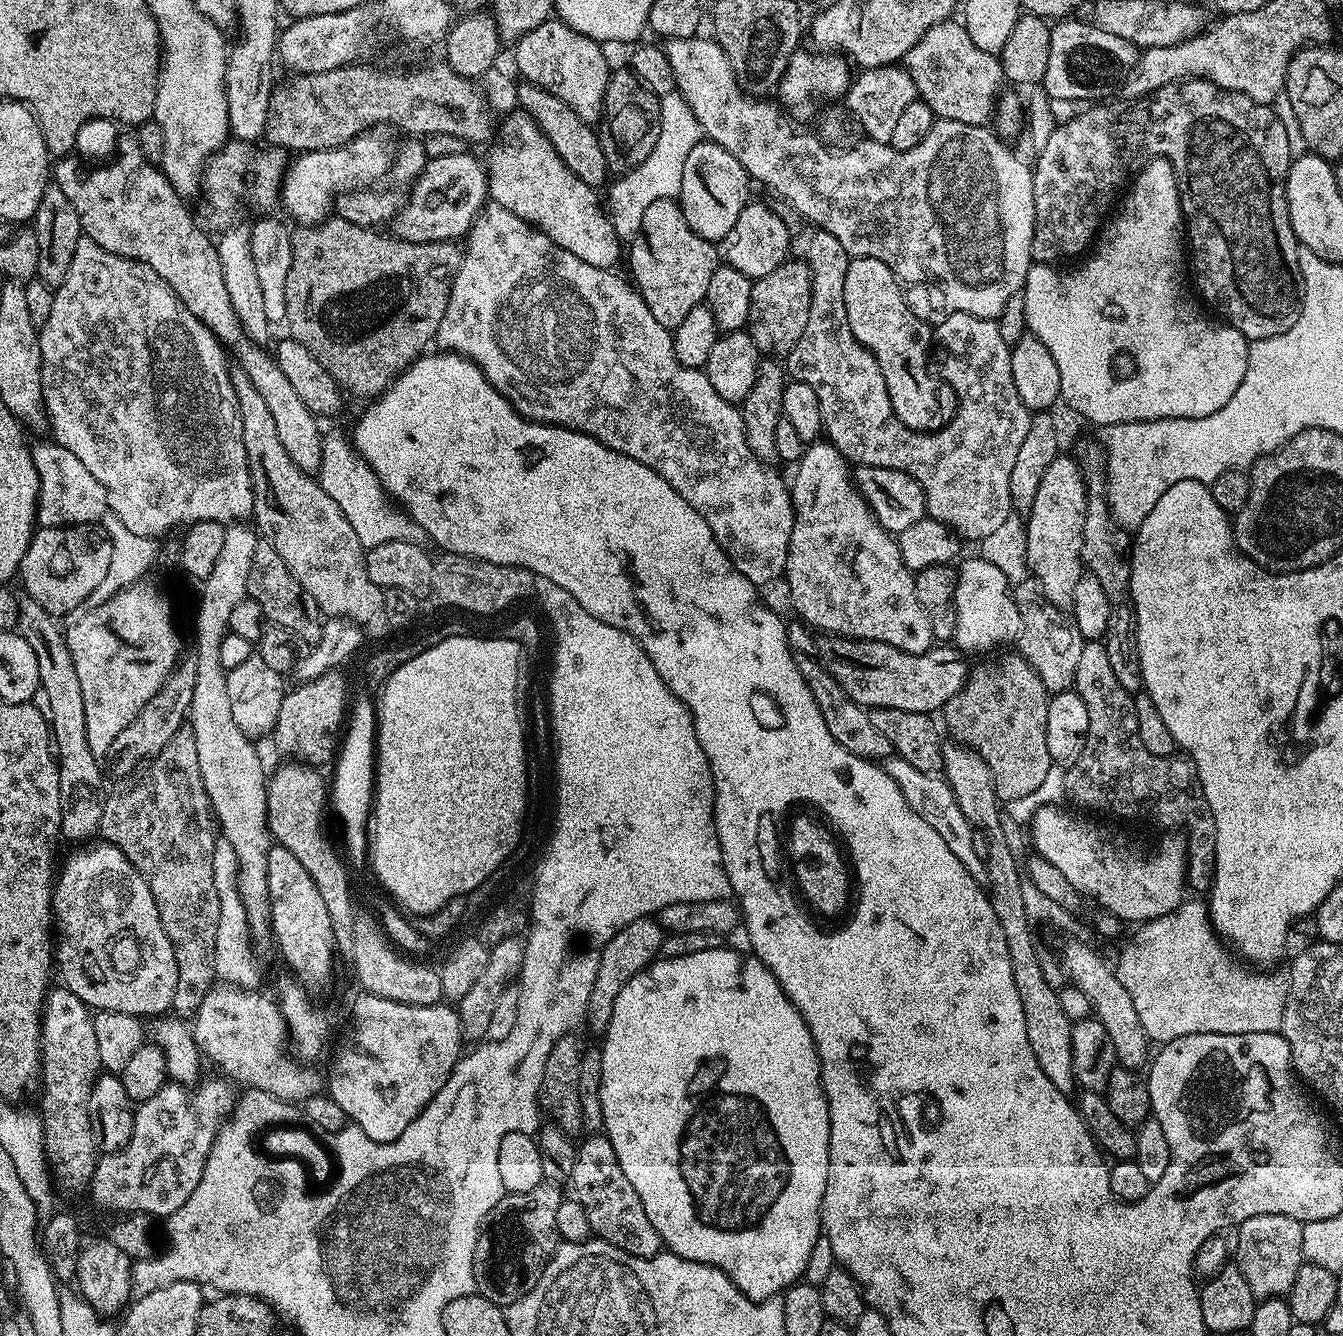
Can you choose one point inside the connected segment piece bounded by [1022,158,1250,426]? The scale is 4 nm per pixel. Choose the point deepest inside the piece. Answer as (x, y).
(1130, 343)

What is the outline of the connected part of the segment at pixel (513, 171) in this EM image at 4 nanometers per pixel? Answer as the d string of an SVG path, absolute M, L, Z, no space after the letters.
M522 110L515 111L505 118L501 128L499 125L500 141L498 136L491 145L493 148L488 152L488 160L486 156L488 195L491 203L518 214L518 218L522 218L527 224L535 224L538 231L544 232L558 246L562 246L562 250L570 250L574 258L582 258L582 262L590 262L590 266L615 269L616 263L619 260L621 263L622 260L622 248L620 252L622 241L615 232L605 205L603 203L600 205L600 200L596 197L599 196L597 189L582 182L582 178L575 176L566 166L566 162L558 158L554 146L550 146L546 134L542 134L542 130L531 116Z

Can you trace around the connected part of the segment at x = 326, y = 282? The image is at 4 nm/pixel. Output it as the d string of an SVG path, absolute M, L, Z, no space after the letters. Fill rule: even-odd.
M343 215L335 216L311 226L297 227L291 233L292 265L285 278L286 327L288 326L292 331L289 332L291 339L302 342L302 346L306 346L306 350L310 350L310 354L314 358L318 358L320 365L335 378L336 383L345 393L353 392L356 396L375 398L382 395L415 360L419 360L429 351L428 343L431 345L435 341L436 331L442 322L442 314L446 314L446 302L450 298L450 290L456 277L456 271L460 269L462 252L455 243L447 240L442 242L406 242L396 239L395 235L383 236L380 230L358 226Z

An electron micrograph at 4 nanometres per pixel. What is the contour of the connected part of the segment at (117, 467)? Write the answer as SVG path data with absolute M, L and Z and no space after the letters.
M81 235L81 237L80 237L80 241L79 241L79 242L78 242L78 246L77 246L77 247L76 247L76 249L75 249L75 250L74 250L74 262L70 262L70 270L69 270L69 271L68 271L68 273L67 273L67 274L66 274L66 278L65 278L65 279L64 279L64 280L63 280L63 282L61 282L61 284L60 284L60 286L59 286L59 288L57 288L57 289L55 289L55 292L54 292L54 306L50 306L50 318L49 318L49 319L48 319L48 320L47 320L47 322L46 322L46 323L44 323L44 324L43 324L43 325L42 325L42 327L40 327L40 328L39 328L39 329L38 329L38 331L39 331L39 333L40 333L40 349L41 349L41 350L42 350L42 390L43 390L43 391L44 391L44 410L45 410L45 412L47 412L47 413L48 413L48 424L49 424L49 425L50 425L50 432L51 432L51 428L52 428L52 432L53 432L53 434L54 434L54 435L56 435L56 436L53 436L53 437L54 437L54 440L55 440L55 443L57 443L57 444L61 444L61 445L62 445L62 446L63 446L63 447L64 447L64 448L65 448L65 449L66 449L66 450L70 450L70 454L75 454L75 455L76 455L76 456L77 456L77 457L78 457L78 458L79 458L79 460L81 460L81 461L82 461L82 466L86 466L86 470L90 470L90 474L94 474L94 478L98 478L98 482L102 482L102 486L106 486L106 494L107 494L107 495L108 495L108 506L109 506L109 509L110 509L110 512L111 512L111 515L113 515L113 516L117 516L117 517L118 517L118 518L122 518L122 523L124 523L124 524L125 524L125 525L126 525L126 527L127 527L127 528L128 528L128 529L130 529L130 531L131 531L131 532L133 532L133 533L134 533L134 534L142 534L142 535L143 535L143 536L150 536L150 537L153 537L153 538L160 538L160 535L162 535L162 534L163 534L163 532L168 532L168 531L170 531L170 530L171 530L171 528L180 528L180 527L181 527L181 528L180 528L180 529L183 529L183 528L184 528L184 527L185 527L185 526L187 526L187 525L189 525L189 524L197 524L197 523L198 523L198 522L210 522L210 521L211 521L211 520L213 520L213 521L214 521L214 522L218 522L218 523L219 523L219 524L222 524L222 525L225 525L225 526L227 526L227 525L229 525L229 524L231 524L231 523L233 523L233 522L244 522L244 521L247 521L247 520L248 520L248 519L249 519L249 517L251 517L251 516L252 516L252 507L253 507L253 506L254 506L254 498L255 498L255 497L256 497L256 493L255 493L255 491L254 491L254 485L253 485L253 484L252 484L252 482L251 482L251 480L250 480L250 470L249 470L249 469L248 469L248 463L247 463L247 462L246 462L246 446L245 446L245 442L244 442L244 441L243 441L243 439L242 439L242 420L241 420L241 414L240 414L240 413L239 413L239 412L238 412L238 398L237 398L237 395L236 395L236 394L235 394L235 393L234 393L234 388L233 388L233 382L232 382L232 376L231 376L231 369L230 369L230 364L227 364L227 362L226 362L226 358L227 358L227 359L228 359L228 356L227 356L227 353L226 353L226 350L225 350L225 348L224 348L224 346L223 346L223 345L222 345L222 344L221 344L221 342L220 342L220 341L219 341L219 340L218 340L218 339L217 339L217 337L216 337L216 336L215 336L215 335L214 335L214 334L213 334L213 332L212 332L212 331L210 331L210 330L209 330L209 328L208 328L208 327L207 327L207 326L205 326L205 324L204 324L204 323L202 323L202 321L201 321L201 320L200 320L200 319L198 319L198 318L196 318L196 317L195 317L195 316L194 316L194 314L192 314L192 313L191 313L191 312L190 312L190 310L188 310L188 309L187 309L187 308L186 308L186 306L185 306L185 304L184 304L184 303L183 303L183 302L181 302L181 300L180 300L180 299L179 299L179 298L178 298L178 296L177 296L177 295L176 295L176 294L174 294L174 290L173 290L173 288L172 288L172 287L170 287L170 285L169 285L169 284L168 284L168 283L167 283L167 282L165 282L165 279L164 279L164 278L162 278L162 276L161 276L161 275L160 275L160 274L158 274L158 272L157 272L157 271L156 271L156 270L151 270L151 268L150 268L150 266L146 266L146 264L145 264L145 263L142 263L142 262L140 262L140 261L139 261L139 260L132 260L132 259L126 259L126 258L125 258L125 256L120 256L120 255L116 255L116 254L112 254L112 253L110 253L110 252L109 252L109 251L108 251L108 250L103 250L103 248L102 248L102 247L100 247L100 246L98 246L98 245L97 245L97 244L95 244L95 242L94 242L94 241L92 241L92 239L91 239L91 238L90 238L90 237L89 237L89 236L86 236L86 235Z

